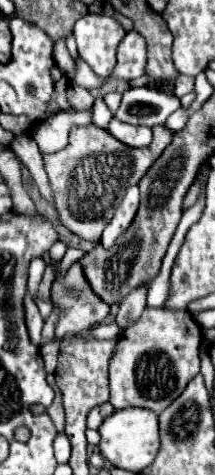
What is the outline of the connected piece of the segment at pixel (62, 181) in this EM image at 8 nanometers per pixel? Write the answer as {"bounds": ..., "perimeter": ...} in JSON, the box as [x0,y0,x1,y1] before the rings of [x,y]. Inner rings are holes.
{"bounds":[43,124,173,242],"perimeter":[[[165,124],[153,126],[153,142],[145,148],[131,148],[123,142],[117,142],[117,138],[113,138],[103,128],[73,126],[69,132],[69,144],[63,150],[43,154],[61,224],[89,242],[99,242],[101,232],[109,218],[113,218],[121,198],[125,196],[125,190],[133,184],[139,184],[151,164],[171,142],[171,136],[173,132]],[[71,204],[73,208],[69,208]]]}

